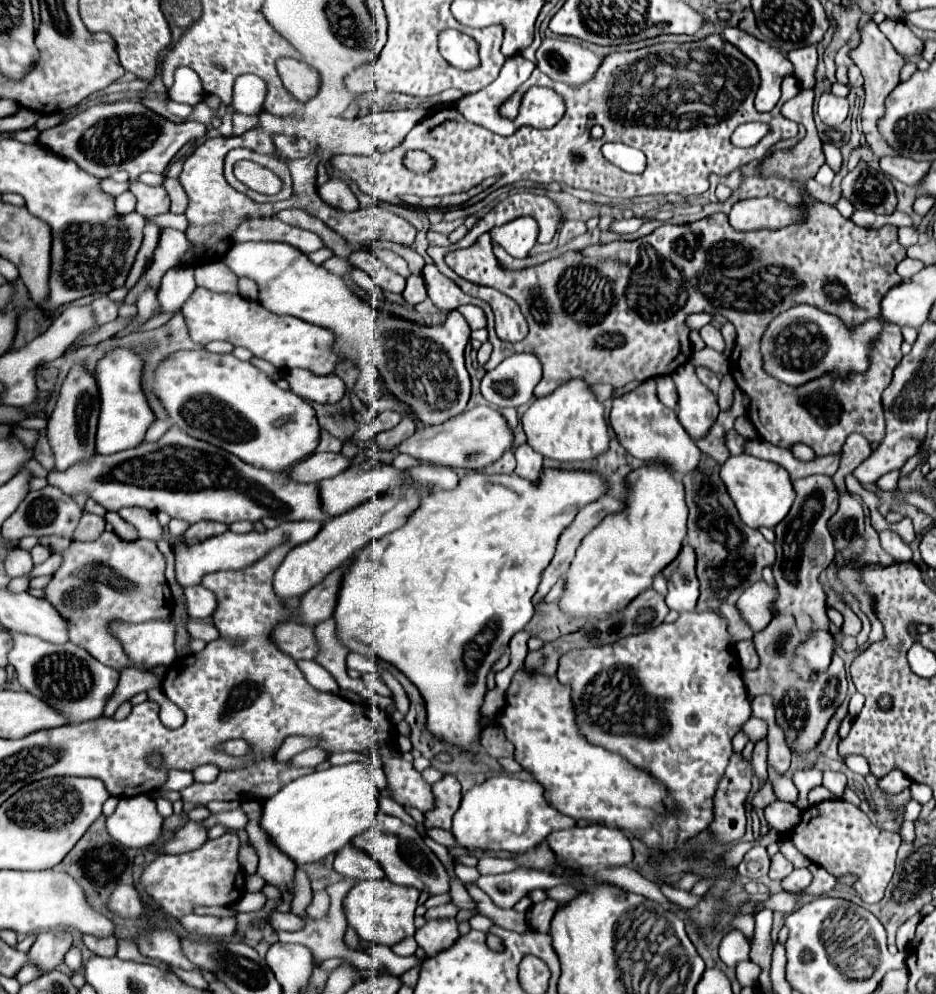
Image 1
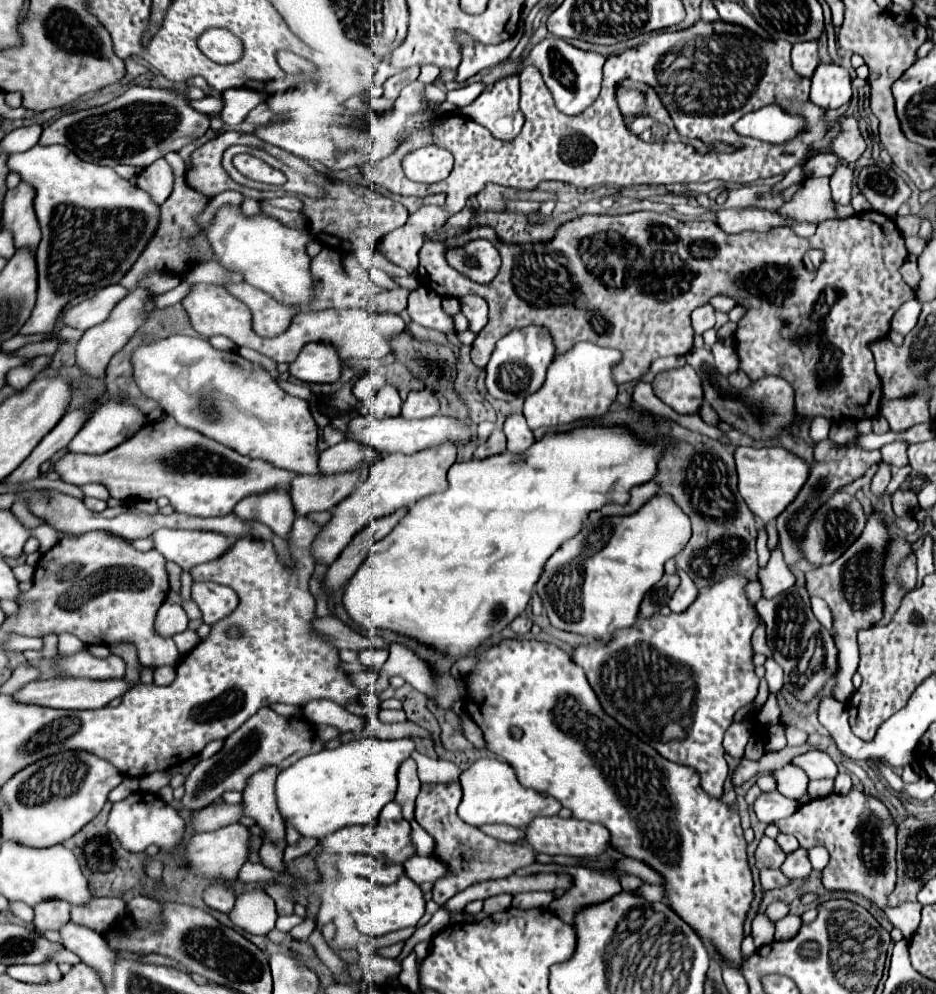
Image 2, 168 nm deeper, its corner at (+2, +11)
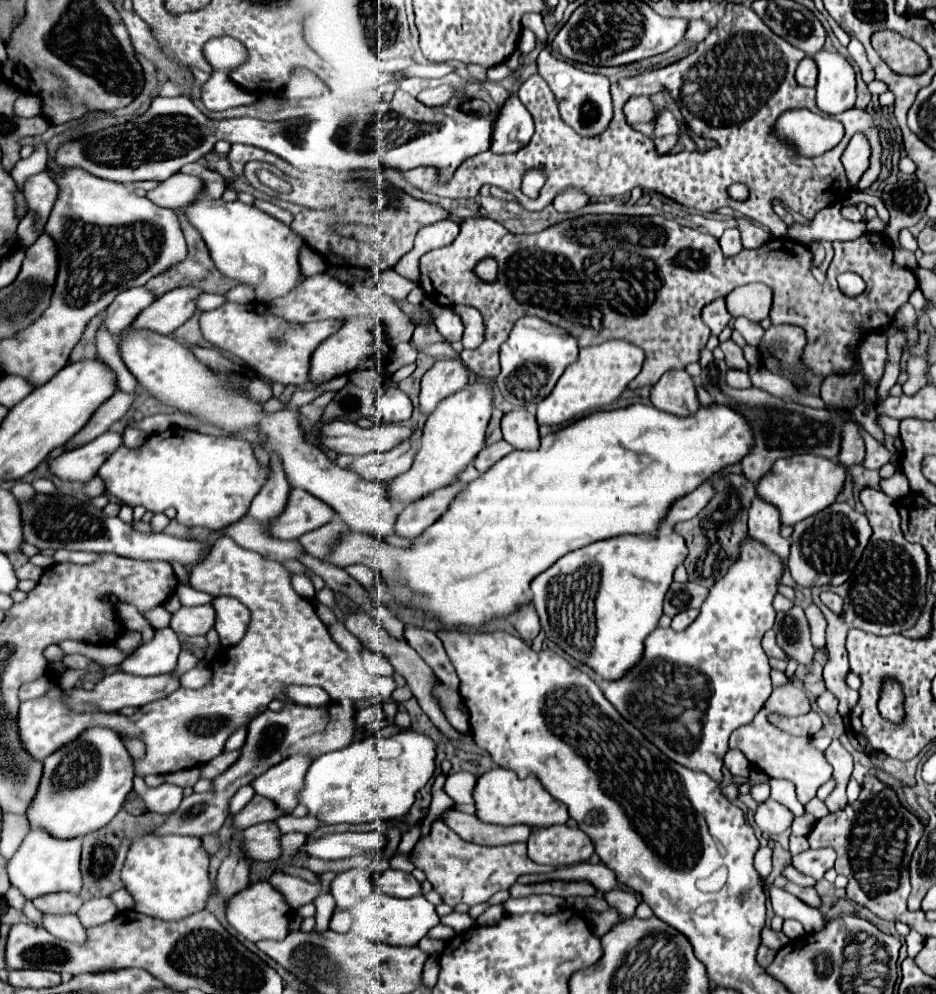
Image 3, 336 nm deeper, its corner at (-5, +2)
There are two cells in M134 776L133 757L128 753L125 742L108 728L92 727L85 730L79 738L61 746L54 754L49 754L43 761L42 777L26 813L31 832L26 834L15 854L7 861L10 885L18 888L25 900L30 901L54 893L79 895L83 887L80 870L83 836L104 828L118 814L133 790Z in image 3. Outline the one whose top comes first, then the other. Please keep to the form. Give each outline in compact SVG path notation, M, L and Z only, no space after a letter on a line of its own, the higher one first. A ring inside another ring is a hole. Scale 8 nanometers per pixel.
M104 727L85 730L79 738L61 746L60 750L49 754L43 761L42 777L26 813L29 825L31 829L47 831L48 835L56 839L83 839L83 836L104 828L118 814L133 790L134 776L133 757L116 732Z
M31 829L15 854L7 861L10 885L20 890L25 900L33 901L46 894L71 893L79 895L83 887L80 870L82 839L56 839L42 829Z

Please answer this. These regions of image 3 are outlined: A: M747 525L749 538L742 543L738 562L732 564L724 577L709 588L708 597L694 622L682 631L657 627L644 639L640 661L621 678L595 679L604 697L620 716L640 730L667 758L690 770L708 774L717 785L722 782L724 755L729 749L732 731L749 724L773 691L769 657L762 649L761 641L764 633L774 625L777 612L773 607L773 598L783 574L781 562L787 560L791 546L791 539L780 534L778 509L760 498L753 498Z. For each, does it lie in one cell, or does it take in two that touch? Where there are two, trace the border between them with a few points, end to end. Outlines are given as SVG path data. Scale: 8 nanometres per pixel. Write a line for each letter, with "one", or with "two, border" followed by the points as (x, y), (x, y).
A: two, border (749, 537), (755, 538), (781, 560)

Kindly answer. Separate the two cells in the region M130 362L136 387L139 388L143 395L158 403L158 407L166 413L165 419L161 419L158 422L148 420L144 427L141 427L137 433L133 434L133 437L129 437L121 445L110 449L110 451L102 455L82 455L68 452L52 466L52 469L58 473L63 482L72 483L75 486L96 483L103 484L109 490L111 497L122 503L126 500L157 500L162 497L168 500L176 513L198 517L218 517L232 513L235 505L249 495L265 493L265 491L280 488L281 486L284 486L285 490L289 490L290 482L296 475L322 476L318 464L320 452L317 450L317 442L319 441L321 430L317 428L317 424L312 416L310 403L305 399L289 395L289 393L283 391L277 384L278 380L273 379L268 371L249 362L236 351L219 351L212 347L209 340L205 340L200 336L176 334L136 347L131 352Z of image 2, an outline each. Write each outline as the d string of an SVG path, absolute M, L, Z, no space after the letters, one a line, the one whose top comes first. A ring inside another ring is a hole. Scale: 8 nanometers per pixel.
M176 334L136 347L135 350L131 352L130 362L136 387L139 388L143 395L146 395L149 399L157 402L158 407L161 408L166 415L173 417L174 420L177 421L178 425L193 429L210 439L214 439L217 443L221 443L222 445L226 445L227 447L234 449L234 451L238 451L241 455L255 459L262 459L262 461L268 461L269 464L273 464L278 469L285 469L285 472L290 472L291 474L296 475L322 476L322 472L318 464L320 452L317 450L317 442L319 441L321 430L317 428L317 424L312 416L310 403L305 399L289 395L289 393L283 391L283 389L281 389L281 387L277 384L278 380L275 378L273 379L273 377L269 375L268 371L260 368L254 363L249 362L236 351L219 351L218 349L215 349L215 347L212 347L209 340L205 340L200 336Z
M169 415L158 422L148 420L133 437L102 455L68 452L53 464L52 469L68 484L103 484L111 497L122 503L162 497L176 513L198 517L232 513L235 505L249 495L281 486L289 490L291 480L296 477L268 461L246 457L193 429L178 425Z

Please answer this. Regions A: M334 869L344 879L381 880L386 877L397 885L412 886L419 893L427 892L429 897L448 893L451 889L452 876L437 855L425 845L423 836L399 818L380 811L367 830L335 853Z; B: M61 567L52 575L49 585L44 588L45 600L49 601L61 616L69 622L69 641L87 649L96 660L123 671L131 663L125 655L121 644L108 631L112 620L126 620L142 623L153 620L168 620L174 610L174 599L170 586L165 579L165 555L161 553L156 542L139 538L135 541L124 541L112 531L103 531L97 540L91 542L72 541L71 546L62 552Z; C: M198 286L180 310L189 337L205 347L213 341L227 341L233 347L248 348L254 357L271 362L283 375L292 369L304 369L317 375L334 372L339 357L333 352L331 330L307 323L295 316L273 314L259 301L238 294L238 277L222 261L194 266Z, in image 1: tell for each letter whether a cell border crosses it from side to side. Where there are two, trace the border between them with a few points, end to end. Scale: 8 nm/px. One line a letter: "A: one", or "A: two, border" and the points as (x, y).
A: two, border (350, 843), (362, 849), (373, 859), (385, 876)
B: one
C: two, border (198, 287), (207, 287), (214, 291), (237, 293)

